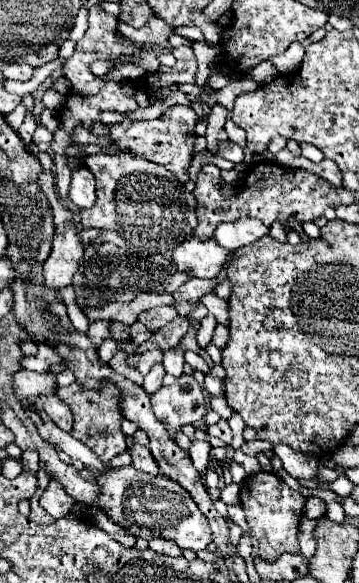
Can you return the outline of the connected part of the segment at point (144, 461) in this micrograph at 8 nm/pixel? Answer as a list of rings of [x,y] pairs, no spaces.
[[[133,443],[133,445],[127,449],[127,453],[131,455],[135,469],[139,469],[139,471],[143,471],[143,473],[149,473],[149,475],[157,475],[157,473],[159,473],[159,469],[157,469],[157,465],[155,465],[155,459],[153,459],[151,451],[149,451],[145,445]]]

